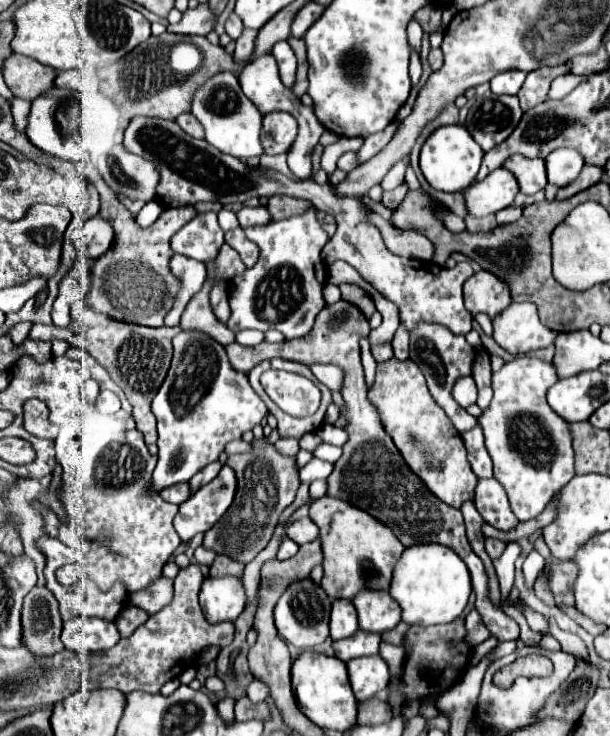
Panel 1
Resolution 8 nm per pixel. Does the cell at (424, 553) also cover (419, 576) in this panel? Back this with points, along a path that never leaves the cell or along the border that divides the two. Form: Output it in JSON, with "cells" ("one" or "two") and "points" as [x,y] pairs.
{"cells":"one","points":[[416,563]]}

